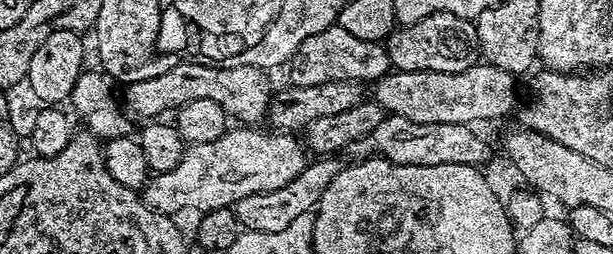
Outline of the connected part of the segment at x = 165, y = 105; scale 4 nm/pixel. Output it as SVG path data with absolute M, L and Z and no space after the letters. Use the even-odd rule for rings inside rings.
M186 60L168 65L161 76L153 76L149 80L126 83L121 94L121 105L128 115L136 119L155 120L167 109L178 108L193 100L213 100L213 104L221 104L221 108L239 124L259 124L267 117L273 87L267 79L268 71L262 66L210 66L194 60ZM260 121L260 122L259 122Z

